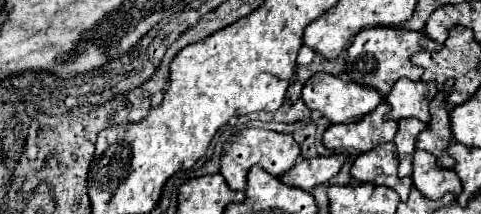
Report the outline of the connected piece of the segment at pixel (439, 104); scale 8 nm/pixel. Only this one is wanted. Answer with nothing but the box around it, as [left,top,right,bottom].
[417,92,455,168]

